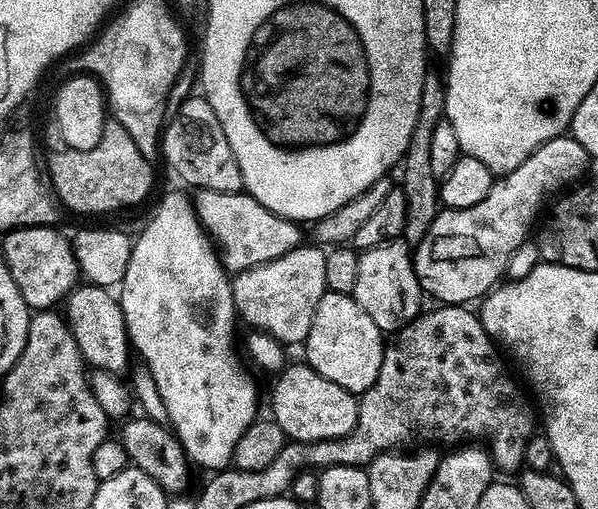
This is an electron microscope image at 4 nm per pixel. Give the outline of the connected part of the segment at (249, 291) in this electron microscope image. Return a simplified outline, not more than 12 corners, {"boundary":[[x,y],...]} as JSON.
{"boundary":[[301,246],[231,277],[237,317],[303,345],[326,251]]}

